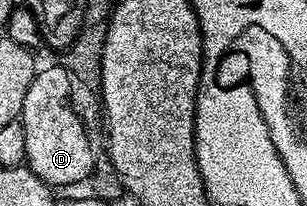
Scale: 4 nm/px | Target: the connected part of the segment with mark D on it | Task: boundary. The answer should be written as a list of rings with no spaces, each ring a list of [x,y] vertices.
[[[42,67],[31,82],[31,90],[27,90],[21,111],[20,122],[27,137],[25,164],[44,184],[57,190],[80,180],[88,181],[94,167],[95,150],[89,145],[91,136],[70,104],[71,94],[70,76],[65,68]]]

